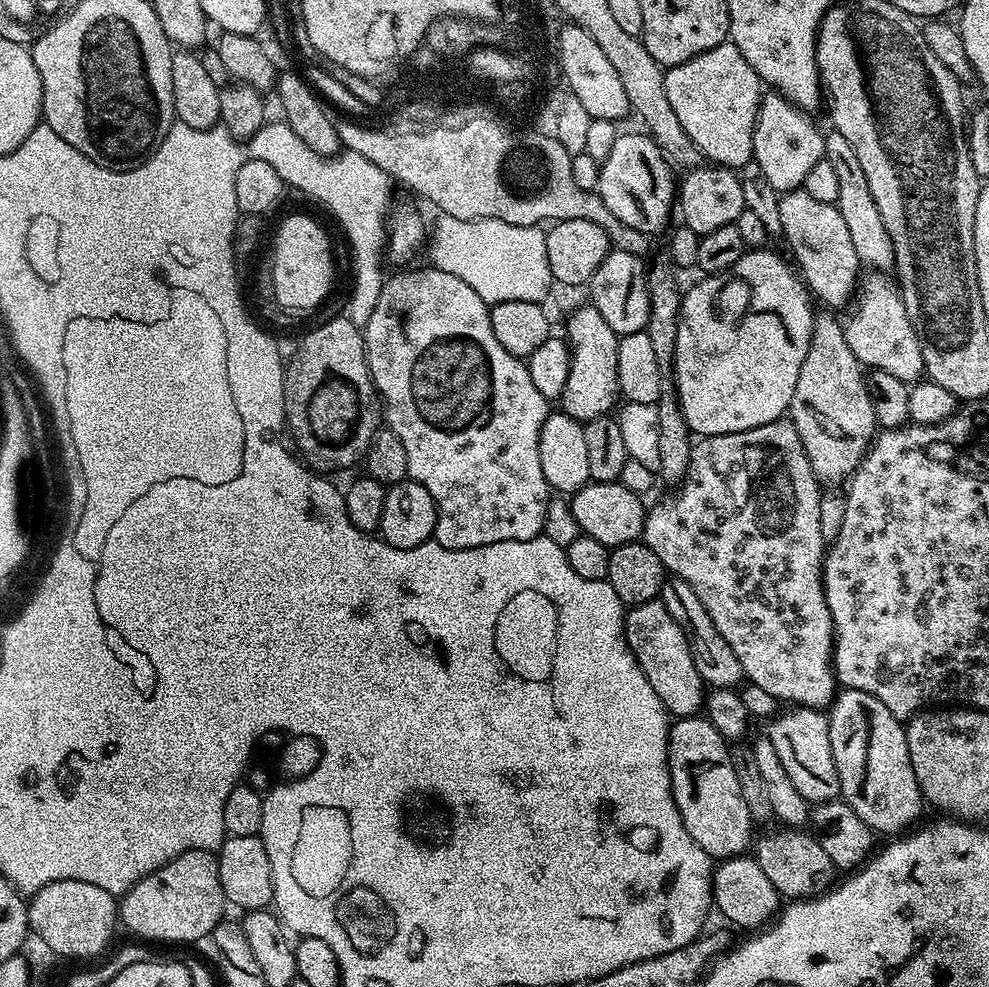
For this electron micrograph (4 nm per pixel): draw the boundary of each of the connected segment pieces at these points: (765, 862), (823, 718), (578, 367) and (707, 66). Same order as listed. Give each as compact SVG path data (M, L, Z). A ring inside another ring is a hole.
M780 826L777 829L777 832L768 832L757 840L755 837L754 840L754 858L758 866L762 866L766 878L774 882L774 890L779 892L781 897L794 901L815 898L833 887L838 869L832 865L830 857L826 850L822 850L815 835L808 830L787 826Z
M788 706L771 717L766 729L768 741L774 746L794 790L802 794L809 805L821 804L840 796L838 770L834 770L834 754L830 754L830 734L828 733L828 717L816 708Z
M584 302L581 308L572 312L568 320L566 343L572 353L570 370L566 386L562 386L559 407L569 416L581 422L587 422L599 416L609 415L617 407L616 400L621 399L618 382L618 346L620 337L598 314L591 302Z
M725 42L706 50L682 62L678 66L667 69L664 74L666 82L666 99L674 109L678 122L682 122L682 130L690 134L690 142L698 146L701 157L716 166L739 170L743 164L752 159L752 135L760 109L762 81L754 74L754 66L742 58L742 50L731 42Z

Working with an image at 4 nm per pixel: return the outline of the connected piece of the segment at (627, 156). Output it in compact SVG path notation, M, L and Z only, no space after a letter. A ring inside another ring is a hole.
M625 131L616 139L610 154L600 166L598 195L611 214L627 226L647 234L669 227L668 219L674 216L674 201L678 196L678 184L672 181L674 168L666 159L651 136L643 131Z

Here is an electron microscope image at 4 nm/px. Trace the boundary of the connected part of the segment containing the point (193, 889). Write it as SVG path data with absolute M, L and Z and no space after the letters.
M186 850L170 862L142 878L129 891L124 893L118 904L118 920L136 936L144 940L173 940L176 944L188 944L191 940L211 937L216 925L225 919L226 901L222 890L222 878L218 874L218 856L216 852L206 850Z

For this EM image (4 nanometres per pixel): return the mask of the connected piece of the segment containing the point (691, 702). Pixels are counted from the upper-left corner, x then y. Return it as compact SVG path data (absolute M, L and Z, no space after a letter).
M659 598L631 605L625 611L624 637L638 666L642 666L642 674L646 674L646 682L654 686L654 694L658 694L669 717L697 715L704 703L706 685L694 667L694 658L690 658L690 646L686 634L682 634L682 626L670 618Z

